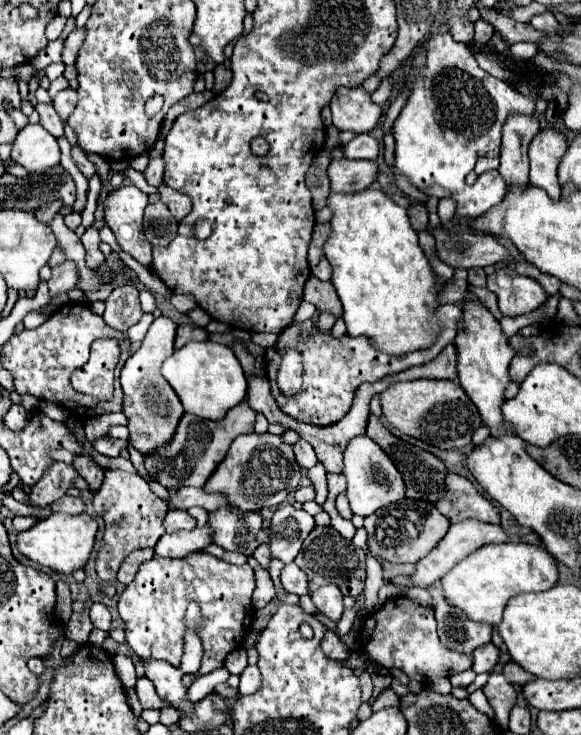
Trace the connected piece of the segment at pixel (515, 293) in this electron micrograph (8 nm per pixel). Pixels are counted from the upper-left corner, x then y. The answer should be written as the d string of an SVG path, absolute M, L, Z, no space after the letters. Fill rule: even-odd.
M508 266L496 268L488 276L486 288L498 296L498 308L506 316L528 314L546 302L546 292L536 280Z

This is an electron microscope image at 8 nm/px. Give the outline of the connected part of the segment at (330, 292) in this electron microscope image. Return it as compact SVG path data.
M310 276L306 286L304 286L304 300L312 302L318 312L332 312L334 316L338 316L342 312L342 304L340 298L336 296L336 288L332 288L332 282L322 282L316 280L316 276Z

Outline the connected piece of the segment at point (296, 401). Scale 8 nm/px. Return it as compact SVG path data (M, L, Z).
M444 304L444 306L440 306L440 310L436 314L438 314L440 324L442 324L442 332L440 332L436 344L428 350L412 352L412 354L402 356L402 358L390 358L388 354L378 352L362 336L352 338L352 336L344 334L340 338L334 338L330 330L326 330L326 332L320 330L316 320L294 322L292 326L288 326L280 334L276 346L266 348L266 354L264 354L264 358L266 358L266 376L270 380L270 388L276 386L276 372L278 372L280 352L286 350L286 348L294 348L294 350L302 352L302 358L304 358L304 384L302 384L300 392L292 398L282 396L280 392L276 392L276 394L272 392L272 398L276 400L278 408L284 414L288 414L288 416L292 416L300 422L306 422L306 424L312 424L312 426L332 426L332 424L336 424L338 420L342 420L348 414L348 410L354 402L354 394L356 394L360 384L376 382L376 380L382 380L390 374L398 374L402 370L408 370L412 366L426 364L426 362L434 360L454 340L458 328L460 328L462 310L456 304Z

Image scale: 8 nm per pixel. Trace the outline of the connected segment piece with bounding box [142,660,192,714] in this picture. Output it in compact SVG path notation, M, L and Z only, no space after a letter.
M142 660L146 666L146 678L156 686L156 692L168 700L180 714L192 710L192 702L186 700L186 688L182 686L182 672L164 660Z

